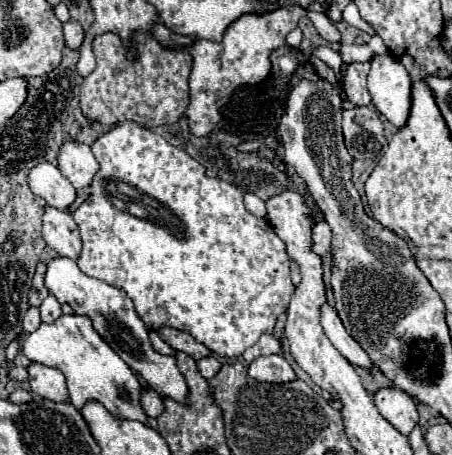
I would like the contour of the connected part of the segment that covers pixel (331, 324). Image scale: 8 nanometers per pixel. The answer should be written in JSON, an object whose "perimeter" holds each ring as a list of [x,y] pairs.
{"perimeter":[[[329,305],[321,307],[321,325],[325,329],[325,335],[329,337],[329,341],[333,343],[333,347],[353,365],[363,367],[363,369],[373,369],[375,363],[369,359],[369,355],[365,353],[365,349],[347,333],[347,329],[343,327],[341,319],[337,317],[335,309],[331,309]]]}

